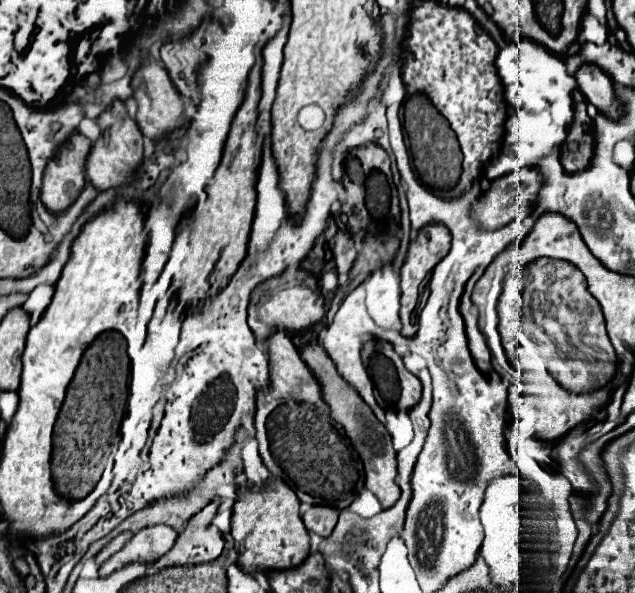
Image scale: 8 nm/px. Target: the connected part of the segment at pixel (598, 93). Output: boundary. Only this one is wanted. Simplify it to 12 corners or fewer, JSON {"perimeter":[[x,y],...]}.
{"perimeter":[[583,64],[575,80],[585,98],[619,116],[611,80],[595,64]]}

